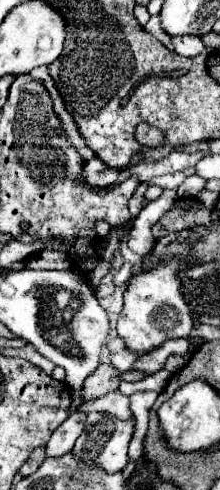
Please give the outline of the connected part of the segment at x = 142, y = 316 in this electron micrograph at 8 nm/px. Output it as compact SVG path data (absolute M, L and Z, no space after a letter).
M165 255L153 269L141 271L129 279L127 291L125 291L125 307L123 307L119 321L117 321L117 333L127 343L127 347L131 351L147 353L147 351L159 347L169 337L189 337L189 333L193 329L193 313L191 313L191 307L187 305L187 301L183 299L179 275L183 269L191 267L193 263L201 263L201 259L195 255Z

